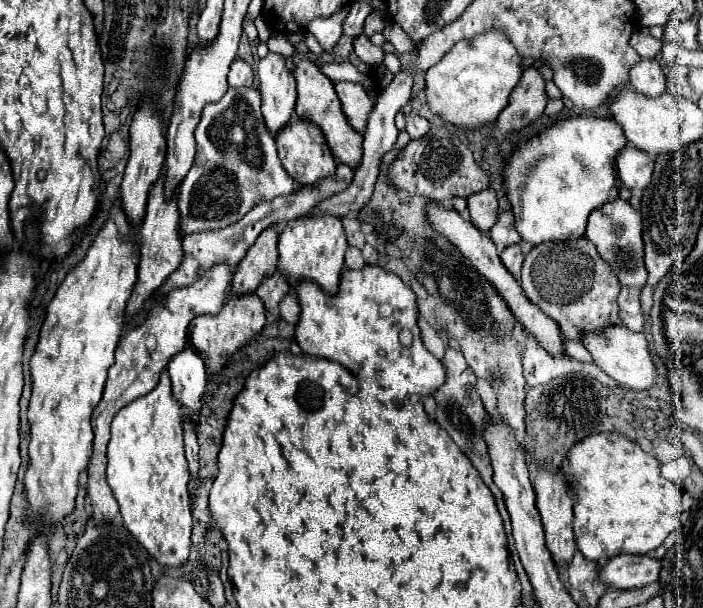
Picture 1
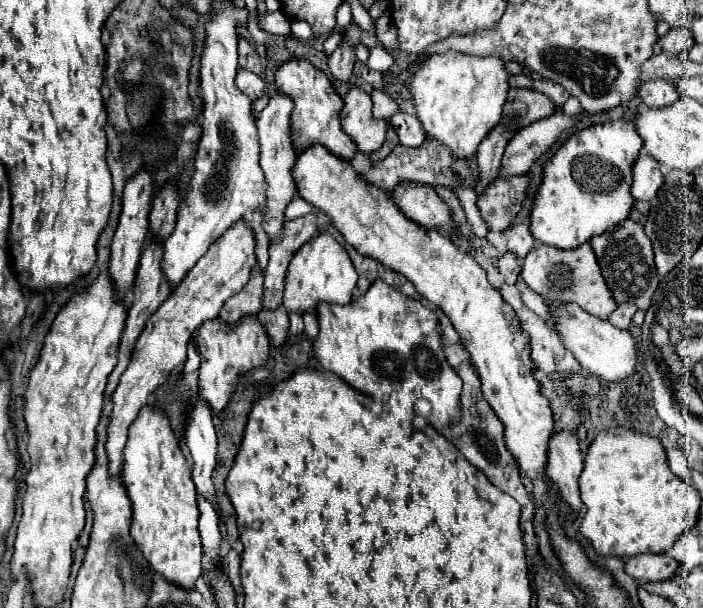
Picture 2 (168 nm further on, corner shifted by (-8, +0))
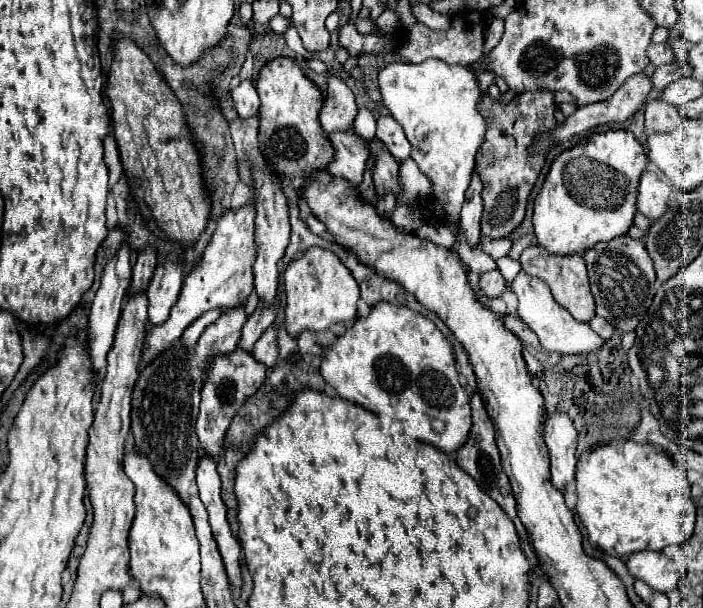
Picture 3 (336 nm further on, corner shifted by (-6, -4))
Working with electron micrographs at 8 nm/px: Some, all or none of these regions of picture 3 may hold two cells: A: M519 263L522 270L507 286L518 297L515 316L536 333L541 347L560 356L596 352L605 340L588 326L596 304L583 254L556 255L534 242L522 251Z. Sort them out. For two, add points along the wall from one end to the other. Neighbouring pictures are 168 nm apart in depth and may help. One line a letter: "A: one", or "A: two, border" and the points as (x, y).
A: two, border (522, 270), (543, 280), (554, 300), (561, 307), (565, 308), (577, 320), (587, 323)

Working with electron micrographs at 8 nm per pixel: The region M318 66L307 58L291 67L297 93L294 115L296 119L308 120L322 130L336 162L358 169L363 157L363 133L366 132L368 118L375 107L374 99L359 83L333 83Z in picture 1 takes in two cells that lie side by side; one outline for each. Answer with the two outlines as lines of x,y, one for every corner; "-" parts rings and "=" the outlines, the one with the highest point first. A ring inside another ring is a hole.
307,58
298,61
296,65
291,67
297,93
294,115
296,119
308,120
322,130
328,148
330,148
336,162
347,165
354,170
358,169
363,157
363,134
358,134
355,129
350,127
348,119
342,111
336,90
334,90
335,83
326,77
318,66
=
339,81
335,83
337,97
341,103
342,111
348,119
352,129
358,134
366,132
368,118
375,107
374,99
369,97
370,92
364,90
359,83

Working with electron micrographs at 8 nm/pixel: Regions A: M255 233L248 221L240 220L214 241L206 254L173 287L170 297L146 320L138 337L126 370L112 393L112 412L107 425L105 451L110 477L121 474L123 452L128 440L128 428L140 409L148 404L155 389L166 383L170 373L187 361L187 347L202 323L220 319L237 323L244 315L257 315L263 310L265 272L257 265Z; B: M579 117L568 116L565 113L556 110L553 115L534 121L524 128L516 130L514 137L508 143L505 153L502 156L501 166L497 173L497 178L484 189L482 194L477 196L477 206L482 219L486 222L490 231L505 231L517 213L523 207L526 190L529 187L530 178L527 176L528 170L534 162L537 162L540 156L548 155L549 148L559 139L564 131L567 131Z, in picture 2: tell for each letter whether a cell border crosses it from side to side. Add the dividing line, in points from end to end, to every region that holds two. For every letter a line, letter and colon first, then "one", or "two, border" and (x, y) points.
A: two, border (256, 265), (250, 270), (249, 279), (241, 289), (223, 304), (219, 315)
B: two, border (526, 175), (511, 177), (496, 178)

